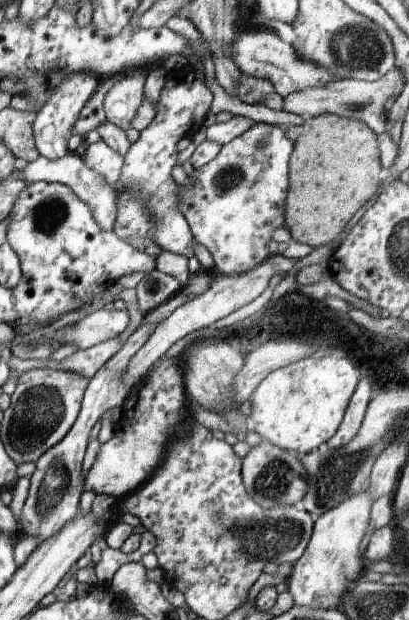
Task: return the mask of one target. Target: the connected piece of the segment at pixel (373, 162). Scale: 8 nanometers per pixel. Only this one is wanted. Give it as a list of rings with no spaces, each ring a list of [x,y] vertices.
[[[323,112],[315,117],[306,117],[301,126],[303,132],[295,140],[295,155],[292,153],[290,159],[287,229],[295,241],[315,248],[329,243],[349,223],[355,212],[375,195],[381,179],[382,165],[379,160],[378,136],[363,120]]]

